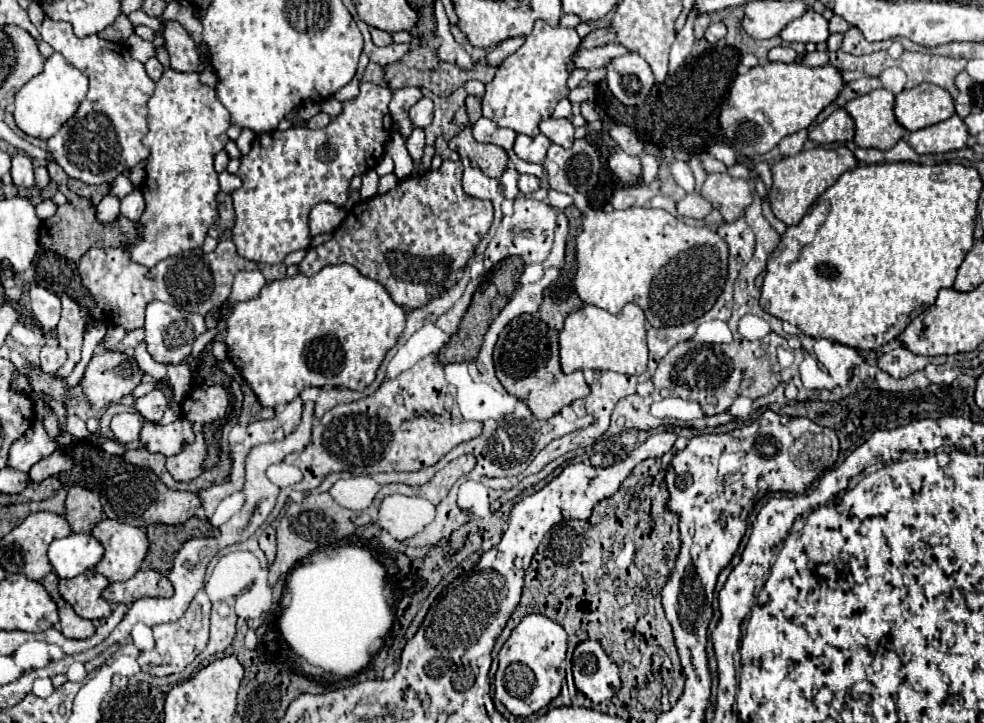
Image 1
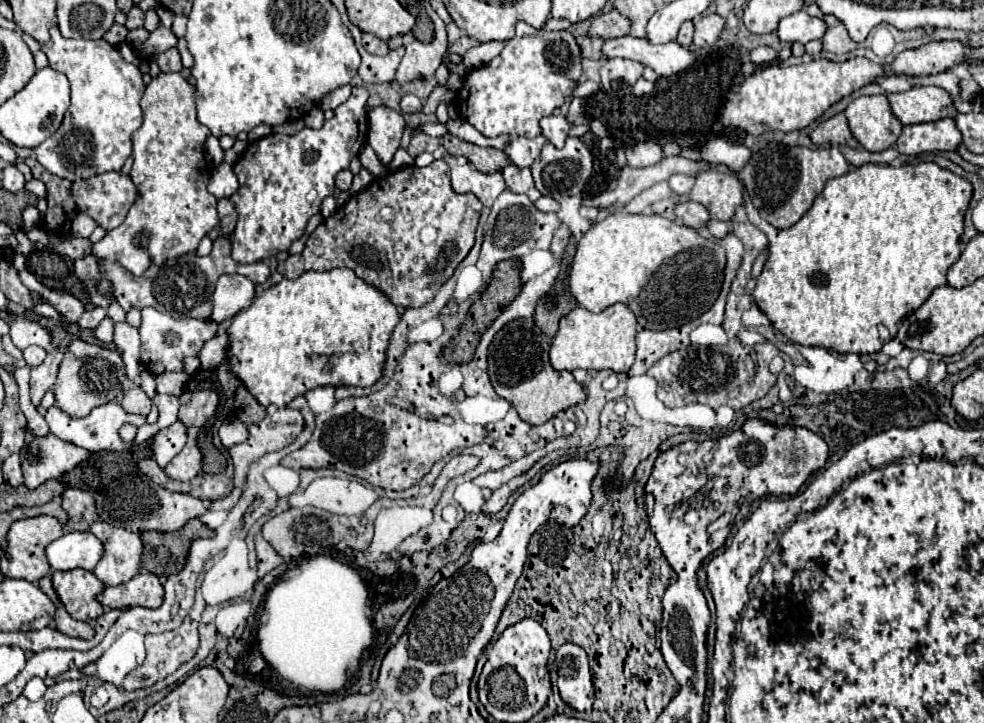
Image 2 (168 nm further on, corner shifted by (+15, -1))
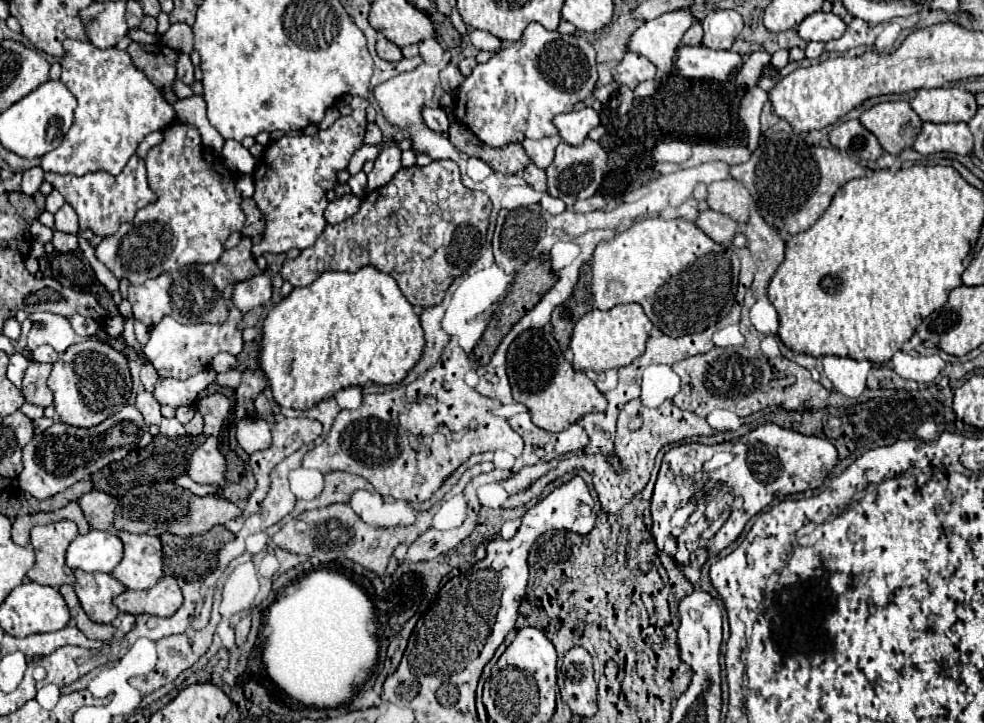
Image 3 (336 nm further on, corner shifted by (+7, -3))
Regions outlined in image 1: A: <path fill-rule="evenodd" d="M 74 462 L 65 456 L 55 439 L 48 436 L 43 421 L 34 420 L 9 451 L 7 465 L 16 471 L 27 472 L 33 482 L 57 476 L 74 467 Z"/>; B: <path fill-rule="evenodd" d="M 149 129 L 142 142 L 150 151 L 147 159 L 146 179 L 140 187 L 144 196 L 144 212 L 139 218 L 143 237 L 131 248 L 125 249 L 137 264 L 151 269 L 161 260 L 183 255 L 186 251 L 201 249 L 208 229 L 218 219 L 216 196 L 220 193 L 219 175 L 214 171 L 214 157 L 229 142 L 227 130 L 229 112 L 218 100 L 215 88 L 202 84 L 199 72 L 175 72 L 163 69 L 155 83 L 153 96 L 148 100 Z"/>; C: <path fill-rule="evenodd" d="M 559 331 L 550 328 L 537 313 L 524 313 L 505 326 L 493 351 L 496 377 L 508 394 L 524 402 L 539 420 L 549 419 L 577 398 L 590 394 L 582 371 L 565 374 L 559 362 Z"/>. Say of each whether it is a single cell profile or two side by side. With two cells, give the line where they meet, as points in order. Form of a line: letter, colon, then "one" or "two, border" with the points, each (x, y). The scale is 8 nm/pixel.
A: two, border (58, 449), (39, 459), (28, 472)
B: one
C: one

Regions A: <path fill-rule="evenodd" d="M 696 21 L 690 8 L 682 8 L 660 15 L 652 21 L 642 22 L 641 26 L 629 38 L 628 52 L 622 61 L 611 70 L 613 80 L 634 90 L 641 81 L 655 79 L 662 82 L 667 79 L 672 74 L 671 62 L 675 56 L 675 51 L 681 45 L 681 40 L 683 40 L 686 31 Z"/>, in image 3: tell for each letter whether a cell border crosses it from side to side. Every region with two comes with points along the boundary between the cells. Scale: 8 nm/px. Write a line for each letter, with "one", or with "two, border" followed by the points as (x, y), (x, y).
A: two, border (628, 51), (642, 54), (655, 67), (654, 78)

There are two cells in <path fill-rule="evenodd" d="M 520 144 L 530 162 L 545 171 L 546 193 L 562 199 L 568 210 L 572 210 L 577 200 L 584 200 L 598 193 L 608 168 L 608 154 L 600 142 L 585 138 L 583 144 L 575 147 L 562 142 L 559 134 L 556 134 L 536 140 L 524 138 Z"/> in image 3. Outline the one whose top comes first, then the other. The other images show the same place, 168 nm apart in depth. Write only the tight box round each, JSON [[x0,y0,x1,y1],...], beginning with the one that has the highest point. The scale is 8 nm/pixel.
[[520,134,562,170],[544,138,608,210]]

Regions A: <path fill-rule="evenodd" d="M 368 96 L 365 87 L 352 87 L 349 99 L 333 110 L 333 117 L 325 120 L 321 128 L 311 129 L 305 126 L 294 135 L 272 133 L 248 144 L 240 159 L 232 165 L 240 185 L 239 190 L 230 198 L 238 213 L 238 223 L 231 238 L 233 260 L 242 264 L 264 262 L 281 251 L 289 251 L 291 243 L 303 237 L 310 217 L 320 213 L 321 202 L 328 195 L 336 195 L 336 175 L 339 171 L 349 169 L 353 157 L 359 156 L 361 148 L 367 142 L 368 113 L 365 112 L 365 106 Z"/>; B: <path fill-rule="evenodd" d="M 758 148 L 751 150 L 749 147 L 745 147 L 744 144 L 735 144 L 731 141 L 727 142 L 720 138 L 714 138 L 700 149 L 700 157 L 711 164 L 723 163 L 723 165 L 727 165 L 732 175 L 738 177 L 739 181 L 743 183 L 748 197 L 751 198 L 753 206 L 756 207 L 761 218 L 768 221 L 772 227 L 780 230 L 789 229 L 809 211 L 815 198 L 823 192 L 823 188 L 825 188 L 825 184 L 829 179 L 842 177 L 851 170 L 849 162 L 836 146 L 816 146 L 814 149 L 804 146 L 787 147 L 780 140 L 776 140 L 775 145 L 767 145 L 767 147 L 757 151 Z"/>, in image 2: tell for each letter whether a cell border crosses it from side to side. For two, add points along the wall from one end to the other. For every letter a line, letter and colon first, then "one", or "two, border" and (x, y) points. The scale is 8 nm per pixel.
A: one
B: two, border (753, 150), (741, 168), (731, 171)

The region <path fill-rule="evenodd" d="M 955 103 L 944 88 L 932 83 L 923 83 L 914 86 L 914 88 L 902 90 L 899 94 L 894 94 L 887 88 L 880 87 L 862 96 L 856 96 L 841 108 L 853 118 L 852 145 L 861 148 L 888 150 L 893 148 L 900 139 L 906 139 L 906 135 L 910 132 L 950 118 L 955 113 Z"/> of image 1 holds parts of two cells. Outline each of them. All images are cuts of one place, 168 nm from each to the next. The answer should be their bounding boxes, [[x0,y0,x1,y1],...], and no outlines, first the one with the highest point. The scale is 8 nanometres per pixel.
[[893,83,955,134],[843,87,907,150]]

